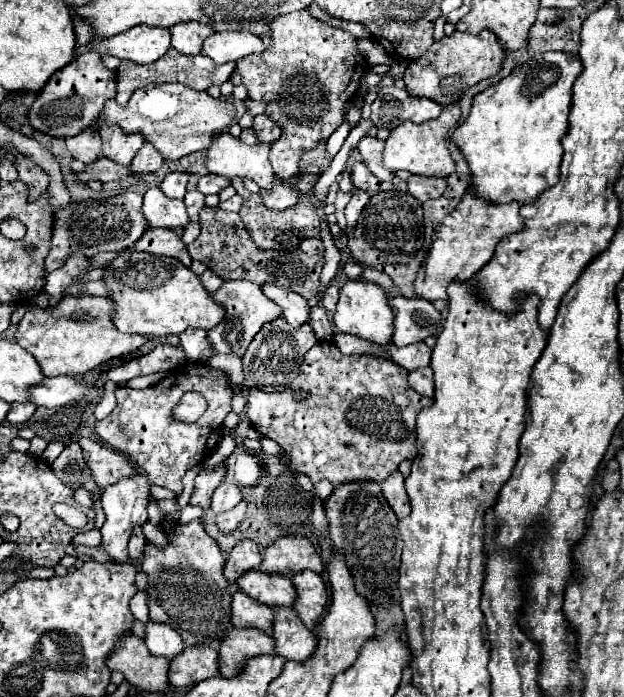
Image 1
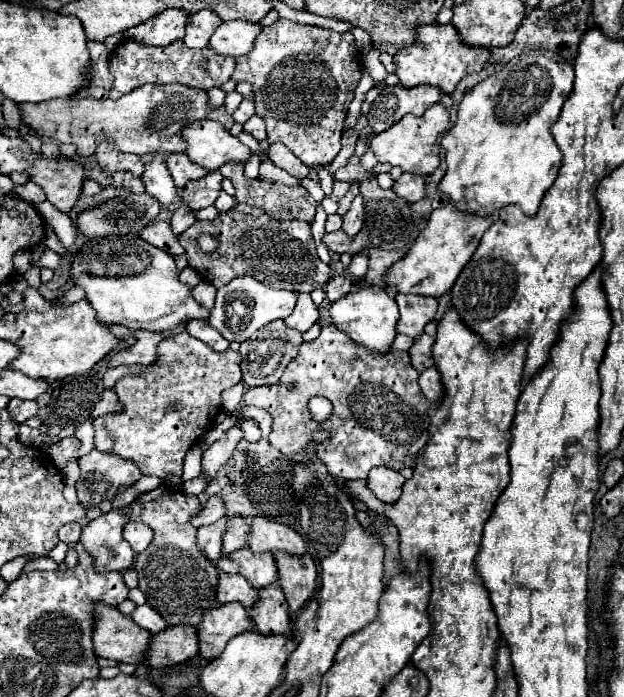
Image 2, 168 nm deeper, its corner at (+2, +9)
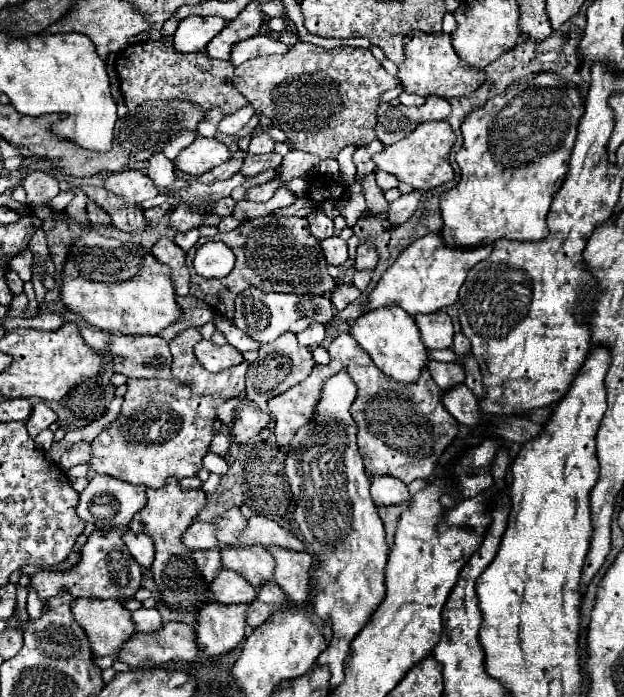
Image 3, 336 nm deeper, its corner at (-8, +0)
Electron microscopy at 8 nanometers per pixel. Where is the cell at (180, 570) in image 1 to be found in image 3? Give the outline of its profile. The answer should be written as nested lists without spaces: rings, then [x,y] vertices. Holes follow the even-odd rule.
[[[178,479],[166,481],[162,489],[146,489],[148,503],[146,507],[134,515],[130,529],[134,533],[146,533],[154,541],[156,559],[152,563],[154,581],[158,583],[158,591],[162,593],[162,601],[170,607],[192,607],[198,609],[202,603],[214,601],[210,587],[200,577],[194,561],[190,559],[190,551],[182,545],[182,533],[192,525],[194,517],[206,505],[206,495],[202,489],[184,489]]]

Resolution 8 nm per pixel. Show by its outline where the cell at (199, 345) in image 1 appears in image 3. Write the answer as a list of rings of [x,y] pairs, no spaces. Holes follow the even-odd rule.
[[[200,341],[196,345],[196,357],[200,361],[200,365],[212,373],[218,373],[222,369],[228,369],[228,367],[234,367],[234,365],[240,365],[244,361],[242,353],[238,349],[234,349],[232,345],[214,345],[212,341]]]

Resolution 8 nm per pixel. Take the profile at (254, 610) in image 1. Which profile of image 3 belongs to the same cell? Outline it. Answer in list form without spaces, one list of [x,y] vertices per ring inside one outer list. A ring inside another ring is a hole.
[[[220,569],[218,577],[210,583],[210,591],[214,593],[216,601],[230,605],[230,603],[252,603],[256,597],[254,587],[240,575],[230,569]]]

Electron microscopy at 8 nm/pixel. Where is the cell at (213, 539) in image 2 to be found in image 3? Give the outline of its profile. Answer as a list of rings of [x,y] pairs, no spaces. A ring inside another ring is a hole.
[[[214,547],[210,551],[194,551],[192,553],[192,559],[196,561],[200,573],[202,573],[202,579],[206,583],[212,583],[216,573],[222,569],[222,563],[220,563],[220,547]]]

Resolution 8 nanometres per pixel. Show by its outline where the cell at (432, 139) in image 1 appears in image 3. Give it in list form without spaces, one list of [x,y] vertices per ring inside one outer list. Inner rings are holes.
[[[446,121],[422,123],[402,141],[386,147],[382,153],[376,153],[372,157],[372,161],[376,163],[376,167],[380,171],[394,175],[398,181],[404,181],[418,191],[428,191],[428,189],[434,189],[434,187],[448,183],[454,177],[452,165],[448,161],[448,155],[454,147],[454,141],[456,141],[454,131],[450,129],[450,125]]]

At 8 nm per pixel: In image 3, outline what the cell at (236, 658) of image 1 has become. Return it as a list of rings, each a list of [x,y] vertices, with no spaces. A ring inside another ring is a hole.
[[[210,603],[198,609],[196,643],[198,649],[210,657],[232,651],[242,639],[246,629],[248,605],[222,605]]]

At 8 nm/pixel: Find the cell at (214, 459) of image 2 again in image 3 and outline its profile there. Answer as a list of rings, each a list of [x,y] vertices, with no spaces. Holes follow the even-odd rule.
[[[242,403],[236,413],[234,413],[234,423],[232,423],[232,435],[238,443],[248,441],[250,437],[256,437],[266,425],[270,423],[270,415],[260,411],[252,403]]]

